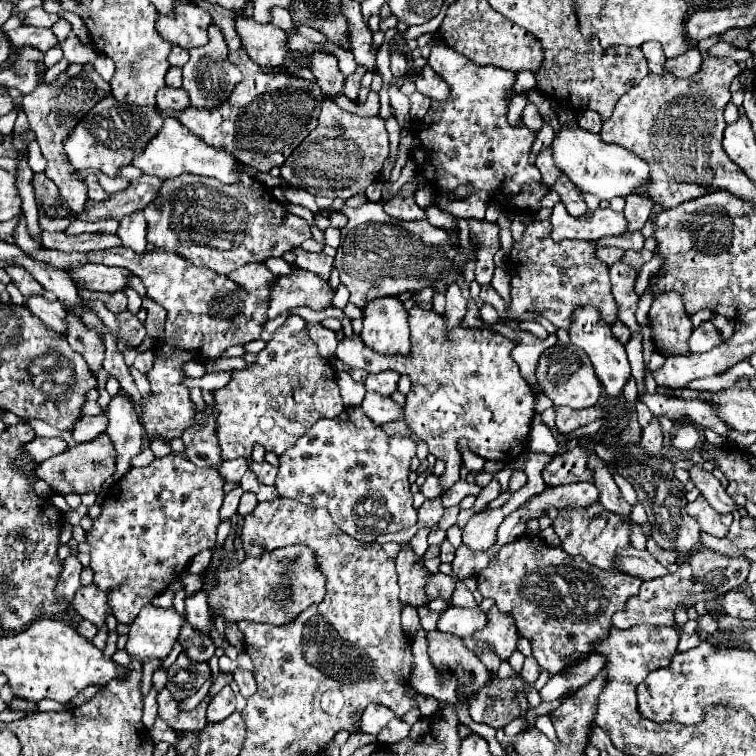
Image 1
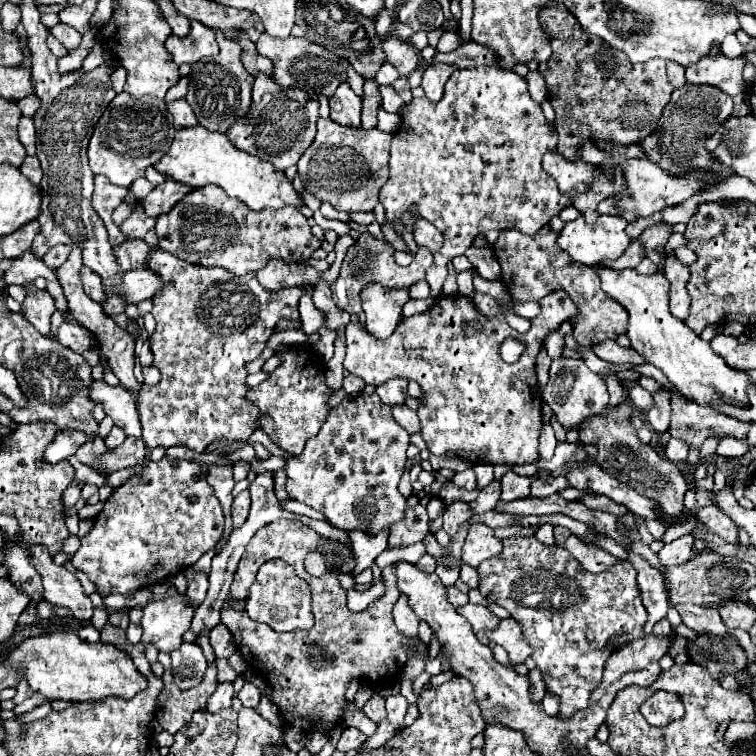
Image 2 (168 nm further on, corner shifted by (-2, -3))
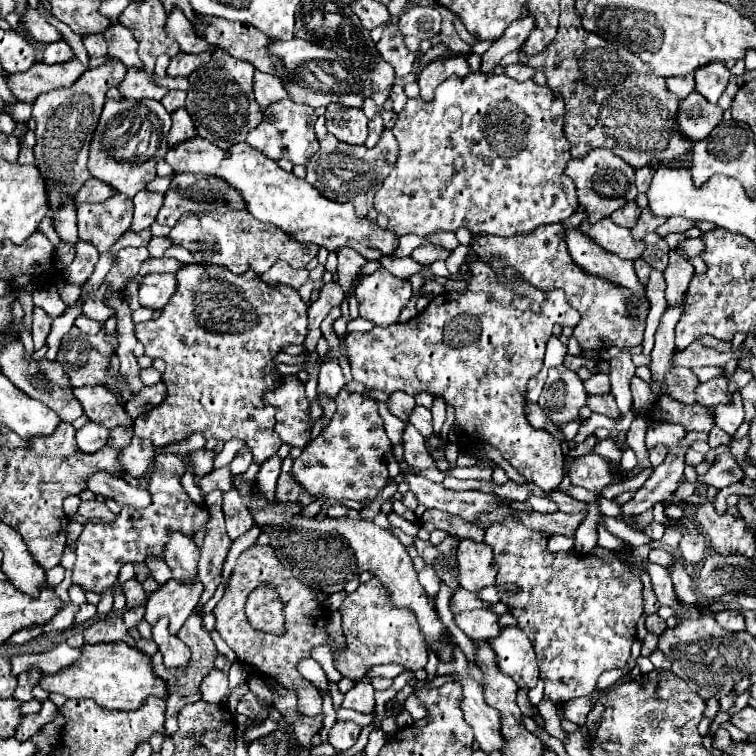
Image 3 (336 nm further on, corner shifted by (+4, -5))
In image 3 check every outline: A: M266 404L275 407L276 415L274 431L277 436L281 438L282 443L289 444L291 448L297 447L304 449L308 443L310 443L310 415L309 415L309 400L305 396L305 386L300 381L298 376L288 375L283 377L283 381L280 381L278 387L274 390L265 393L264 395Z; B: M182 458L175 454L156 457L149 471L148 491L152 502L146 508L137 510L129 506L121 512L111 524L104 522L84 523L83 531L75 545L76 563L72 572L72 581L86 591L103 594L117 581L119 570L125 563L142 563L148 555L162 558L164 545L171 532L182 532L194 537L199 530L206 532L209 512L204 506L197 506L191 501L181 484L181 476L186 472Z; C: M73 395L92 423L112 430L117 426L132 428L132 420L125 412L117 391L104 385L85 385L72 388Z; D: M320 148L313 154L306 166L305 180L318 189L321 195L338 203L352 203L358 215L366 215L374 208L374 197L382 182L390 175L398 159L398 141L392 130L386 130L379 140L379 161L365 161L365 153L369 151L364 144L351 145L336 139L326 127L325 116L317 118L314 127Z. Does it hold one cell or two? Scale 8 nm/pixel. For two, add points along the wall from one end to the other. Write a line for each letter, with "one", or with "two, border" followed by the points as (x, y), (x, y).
A: one
B: one
C: one
D: one

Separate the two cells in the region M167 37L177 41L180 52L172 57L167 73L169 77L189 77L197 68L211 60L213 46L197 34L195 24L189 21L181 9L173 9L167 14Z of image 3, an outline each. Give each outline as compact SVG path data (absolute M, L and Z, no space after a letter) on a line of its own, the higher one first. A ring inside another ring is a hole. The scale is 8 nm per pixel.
M173 9L167 14L165 32L167 37L177 41L182 53L200 54L214 50L213 46L197 34L195 24L185 17L181 9Z
M179 52L172 57L167 73L169 77L189 77L197 68L205 66L211 60L212 52L188 54Z

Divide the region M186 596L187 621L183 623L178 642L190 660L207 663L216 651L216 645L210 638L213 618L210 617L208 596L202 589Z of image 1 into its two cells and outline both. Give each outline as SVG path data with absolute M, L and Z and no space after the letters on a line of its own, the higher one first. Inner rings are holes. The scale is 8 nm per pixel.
M204 590L187 594L185 598L185 610L187 610L187 621L200 632L210 635L210 627L213 618L210 617L210 606L208 596Z
M189 622L183 623L178 642L183 646L182 652L187 653L193 662L207 663L216 651L216 645L211 640L210 635L200 632Z

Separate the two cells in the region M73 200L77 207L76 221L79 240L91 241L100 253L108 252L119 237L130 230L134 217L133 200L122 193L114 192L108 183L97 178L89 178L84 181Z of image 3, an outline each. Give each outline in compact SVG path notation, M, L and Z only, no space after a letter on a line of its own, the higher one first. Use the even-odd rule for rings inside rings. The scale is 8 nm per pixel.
M89 178L84 181L83 186L77 191L73 200L75 204L101 203L113 195L113 188L108 183L97 178Z
M117 192L104 202L76 207L79 240L91 241L102 254L130 230L134 217L133 200Z

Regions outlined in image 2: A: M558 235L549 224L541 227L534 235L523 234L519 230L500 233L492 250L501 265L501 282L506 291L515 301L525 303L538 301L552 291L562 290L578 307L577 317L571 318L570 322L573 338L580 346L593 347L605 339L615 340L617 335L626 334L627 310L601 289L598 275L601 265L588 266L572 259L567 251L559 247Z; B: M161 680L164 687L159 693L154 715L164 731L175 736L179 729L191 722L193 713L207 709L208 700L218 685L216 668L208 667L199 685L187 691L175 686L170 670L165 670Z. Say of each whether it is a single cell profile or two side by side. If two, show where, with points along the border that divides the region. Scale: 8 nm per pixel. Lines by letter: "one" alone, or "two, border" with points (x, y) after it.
A: one
B: one

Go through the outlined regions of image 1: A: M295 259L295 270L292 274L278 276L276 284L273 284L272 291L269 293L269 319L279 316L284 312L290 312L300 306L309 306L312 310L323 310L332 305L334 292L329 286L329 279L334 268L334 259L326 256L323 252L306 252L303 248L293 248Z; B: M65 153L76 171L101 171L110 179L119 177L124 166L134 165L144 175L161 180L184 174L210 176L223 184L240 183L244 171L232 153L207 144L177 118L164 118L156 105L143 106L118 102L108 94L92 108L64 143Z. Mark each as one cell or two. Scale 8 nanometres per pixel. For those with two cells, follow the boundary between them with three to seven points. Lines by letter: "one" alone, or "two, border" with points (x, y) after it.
A: two, border (295, 267), (312, 271), (328, 282)
B: two, border (164, 118), (159, 131), (144, 147), (142, 152), (132, 160), (132, 164)

